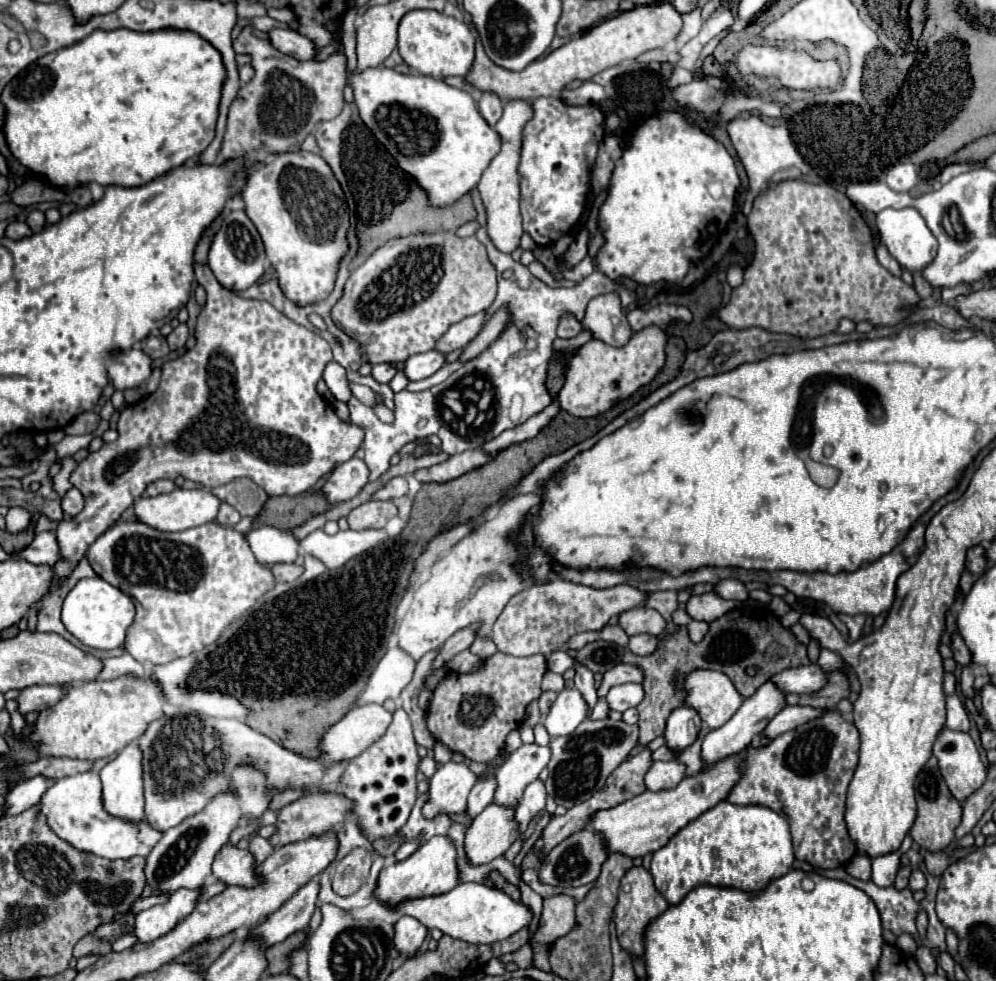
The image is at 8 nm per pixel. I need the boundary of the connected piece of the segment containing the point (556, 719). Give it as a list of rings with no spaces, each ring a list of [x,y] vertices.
[[[562,689],[558,699],[550,707],[550,713],[542,717],[552,737],[570,735],[588,717],[588,703],[578,689]]]

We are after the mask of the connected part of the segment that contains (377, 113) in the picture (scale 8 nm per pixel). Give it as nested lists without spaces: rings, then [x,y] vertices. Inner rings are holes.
[[[370,67],[348,77],[366,127],[396,159],[398,167],[426,189],[432,205],[450,205],[478,185],[482,171],[500,151],[500,135],[482,119],[468,91],[426,75]]]

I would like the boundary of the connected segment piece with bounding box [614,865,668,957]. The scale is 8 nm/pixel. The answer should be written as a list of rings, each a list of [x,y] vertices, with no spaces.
[[[632,867],[630,871],[626,871],[626,875],[620,881],[620,893],[618,893],[618,903],[614,907],[614,923],[616,923],[616,931],[618,931],[618,939],[620,945],[636,957],[642,957],[644,953],[644,929],[646,925],[656,919],[660,913],[664,913],[668,909],[668,901],[656,891],[654,887],[654,879],[650,875],[648,869],[640,867]]]

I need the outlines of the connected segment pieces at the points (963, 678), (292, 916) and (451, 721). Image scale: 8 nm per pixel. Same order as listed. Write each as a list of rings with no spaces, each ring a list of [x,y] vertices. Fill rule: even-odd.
[[[962,667],[962,675],[960,675],[960,689],[964,695],[968,697],[974,697],[974,691],[972,691],[972,683],[974,683],[974,671],[972,667]]]
[[[318,879],[308,881],[278,911],[274,911],[264,923],[260,923],[254,929],[254,933],[264,939],[266,947],[270,947],[274,943],[284,941],[288,935],[306,929],[310,917],[314,915],[318,893],[320,893],[320,881]]]
[[[496,651],[488,657],[480,669],[472,673],[448,673],[432,693],[432,701],[428,705],[428,729],[436,741],[442,741],[452,751],[464,753],[468,759],[478,763],[490,763],[504,751],[504,739],[512,729],[518,729],[524,719],[526,705],[540,697],[540,681],[546,673],[546,657],[530,655],[530,657],[512,657]]]

